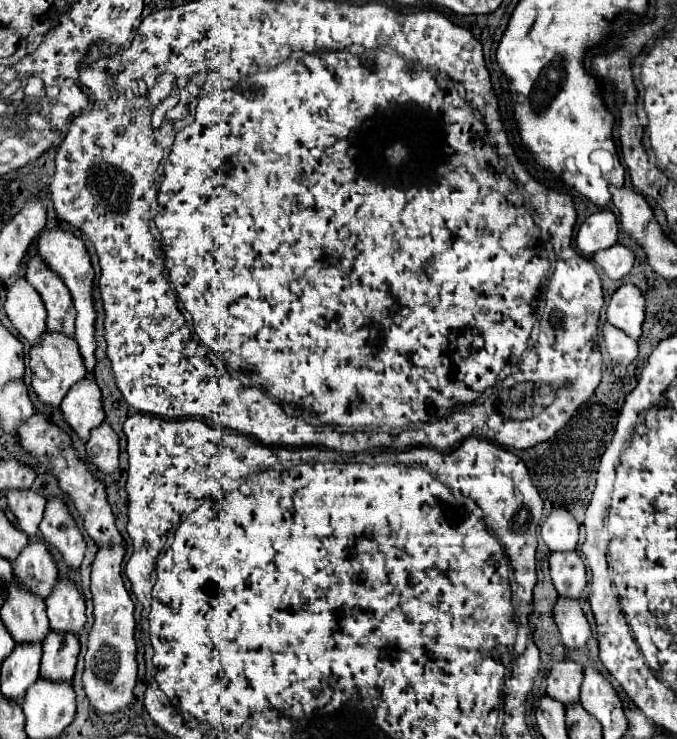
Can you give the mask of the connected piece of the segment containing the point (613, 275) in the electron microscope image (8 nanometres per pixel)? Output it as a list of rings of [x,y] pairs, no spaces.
[[[612,245],[594,255],[594,263],[612,279],[620,281],[634,265],[634,253],[624,245]]]

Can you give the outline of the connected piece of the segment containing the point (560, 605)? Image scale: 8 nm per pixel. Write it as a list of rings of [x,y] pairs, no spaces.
[[[560,597],[554,607],[554,621],[560,629],[562,643],[570,651],[580,651],[588,647],[588,639],[592,635],[590,623],[586,621],[578,601]]]

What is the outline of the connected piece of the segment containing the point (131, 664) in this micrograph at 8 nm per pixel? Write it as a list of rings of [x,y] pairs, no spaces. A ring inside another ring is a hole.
[[[112,547],[112,549],[100,549],[92,563],[90,591],[94,595],[94,627],[88,633],[88,653],[86,653],[86,669],[82,673],[82,683],[84,683],[84,691],[86,691],[90,705],[102,713],[116,713],[120,709],[126,709],[134,699],[132,691],[138,681],[138,677],[136,677],[136,671],[138,671],[136,643],[134,643],[134,627],[136,627],[134,601],[122,581],[122,559],[124,559],[124,549]]]

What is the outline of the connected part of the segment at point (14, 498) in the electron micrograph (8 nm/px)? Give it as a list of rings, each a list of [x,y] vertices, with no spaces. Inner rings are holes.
[[[8,491],[6,501],[8,509],[14,513],[18,521],[18,527],[28,535],[36,535],[46,499],[34,491]]]

